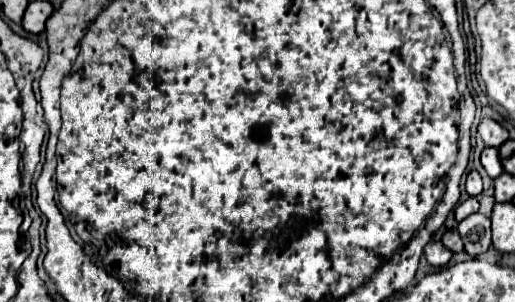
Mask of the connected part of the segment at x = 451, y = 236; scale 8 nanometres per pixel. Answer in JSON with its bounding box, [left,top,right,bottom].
[442,230,464,252]

